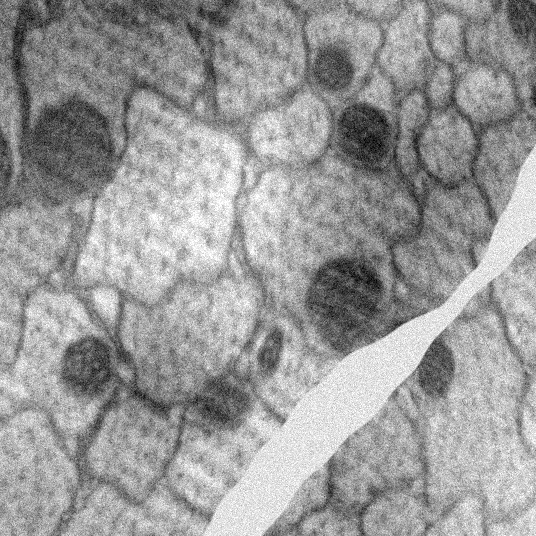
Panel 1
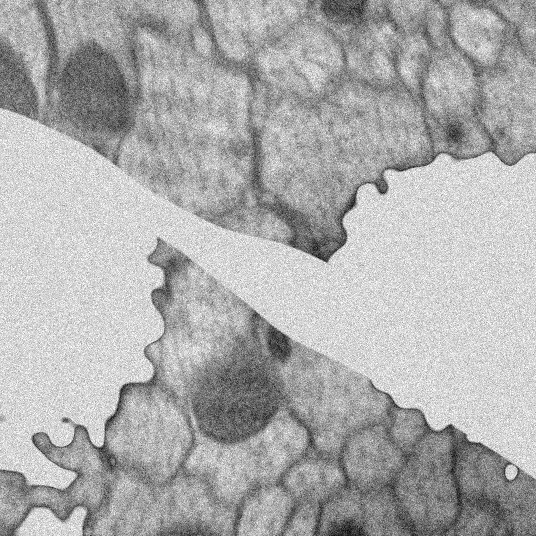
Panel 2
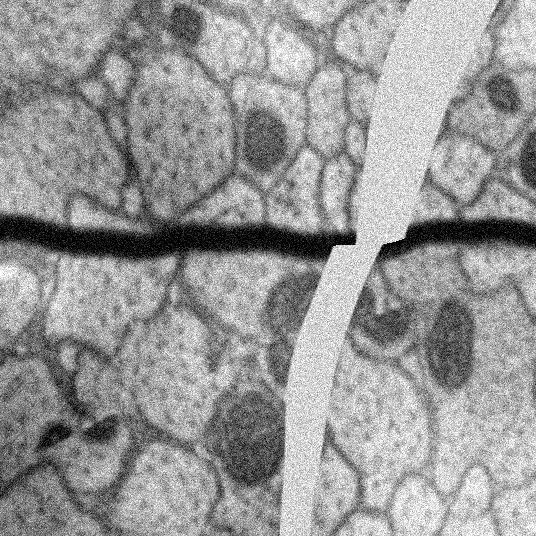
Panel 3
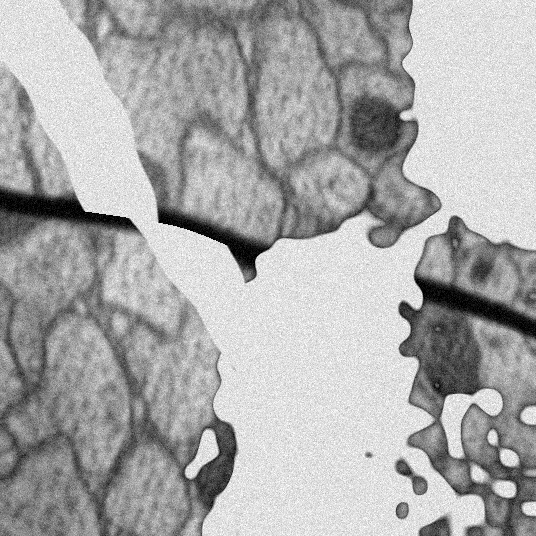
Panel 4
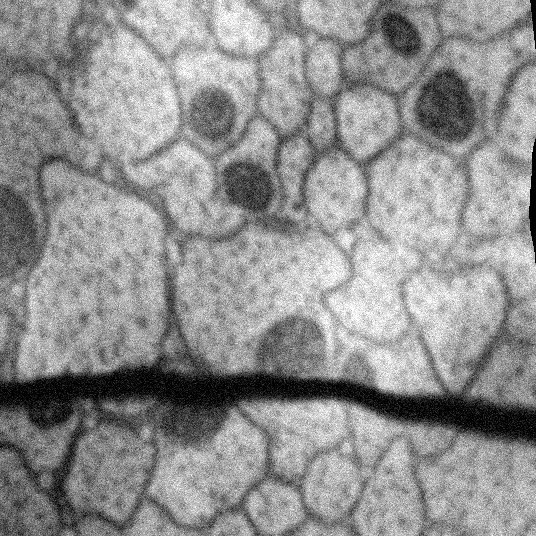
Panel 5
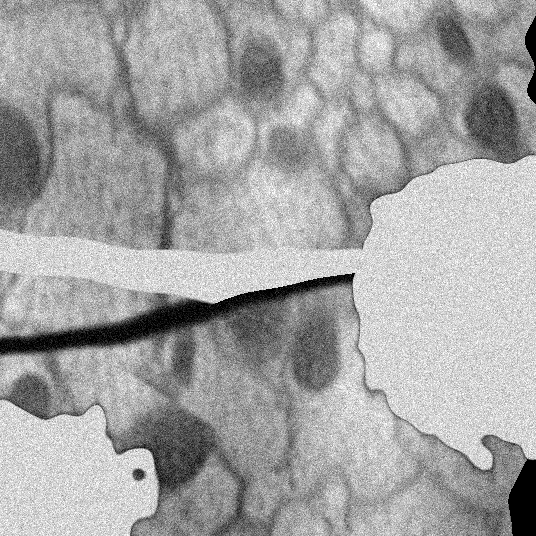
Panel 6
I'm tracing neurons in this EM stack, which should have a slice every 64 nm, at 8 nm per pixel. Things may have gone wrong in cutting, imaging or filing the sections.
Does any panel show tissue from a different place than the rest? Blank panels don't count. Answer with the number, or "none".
none

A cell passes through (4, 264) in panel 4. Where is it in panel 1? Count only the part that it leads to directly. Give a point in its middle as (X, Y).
(17, 252)

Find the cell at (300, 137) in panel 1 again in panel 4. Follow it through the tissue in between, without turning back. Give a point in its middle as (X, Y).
(329, 178)

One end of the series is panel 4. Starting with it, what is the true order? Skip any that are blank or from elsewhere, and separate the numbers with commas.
4, 2, 3, 6, 5, 1

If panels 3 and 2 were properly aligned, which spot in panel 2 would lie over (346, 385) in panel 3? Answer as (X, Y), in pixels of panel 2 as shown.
(300, 366)

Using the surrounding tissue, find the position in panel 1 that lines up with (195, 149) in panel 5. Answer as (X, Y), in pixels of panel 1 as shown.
(316, 92)

